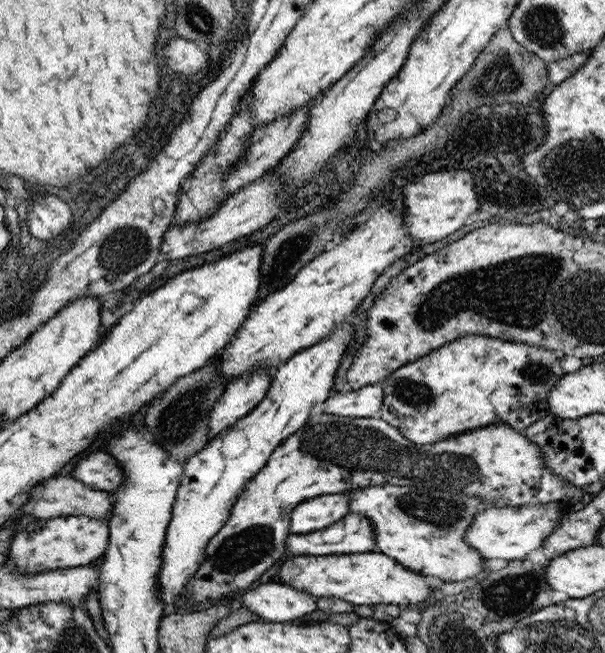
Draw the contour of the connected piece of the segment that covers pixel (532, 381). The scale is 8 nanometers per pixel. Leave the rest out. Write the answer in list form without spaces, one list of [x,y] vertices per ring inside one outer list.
[[[468,334],[432,350],[423,358],[404,364],[387,376],[381,382],[384,402],[379,410],[380,418],[398,428],[402,436],[418,445],[436,444],[490,424],[508,424],[510,428],[522,433],[530,424],[550,414],[548,393],[556,381],[562,380],[564,373],[560,356],[555,357],[552,350],[480,334]]]

